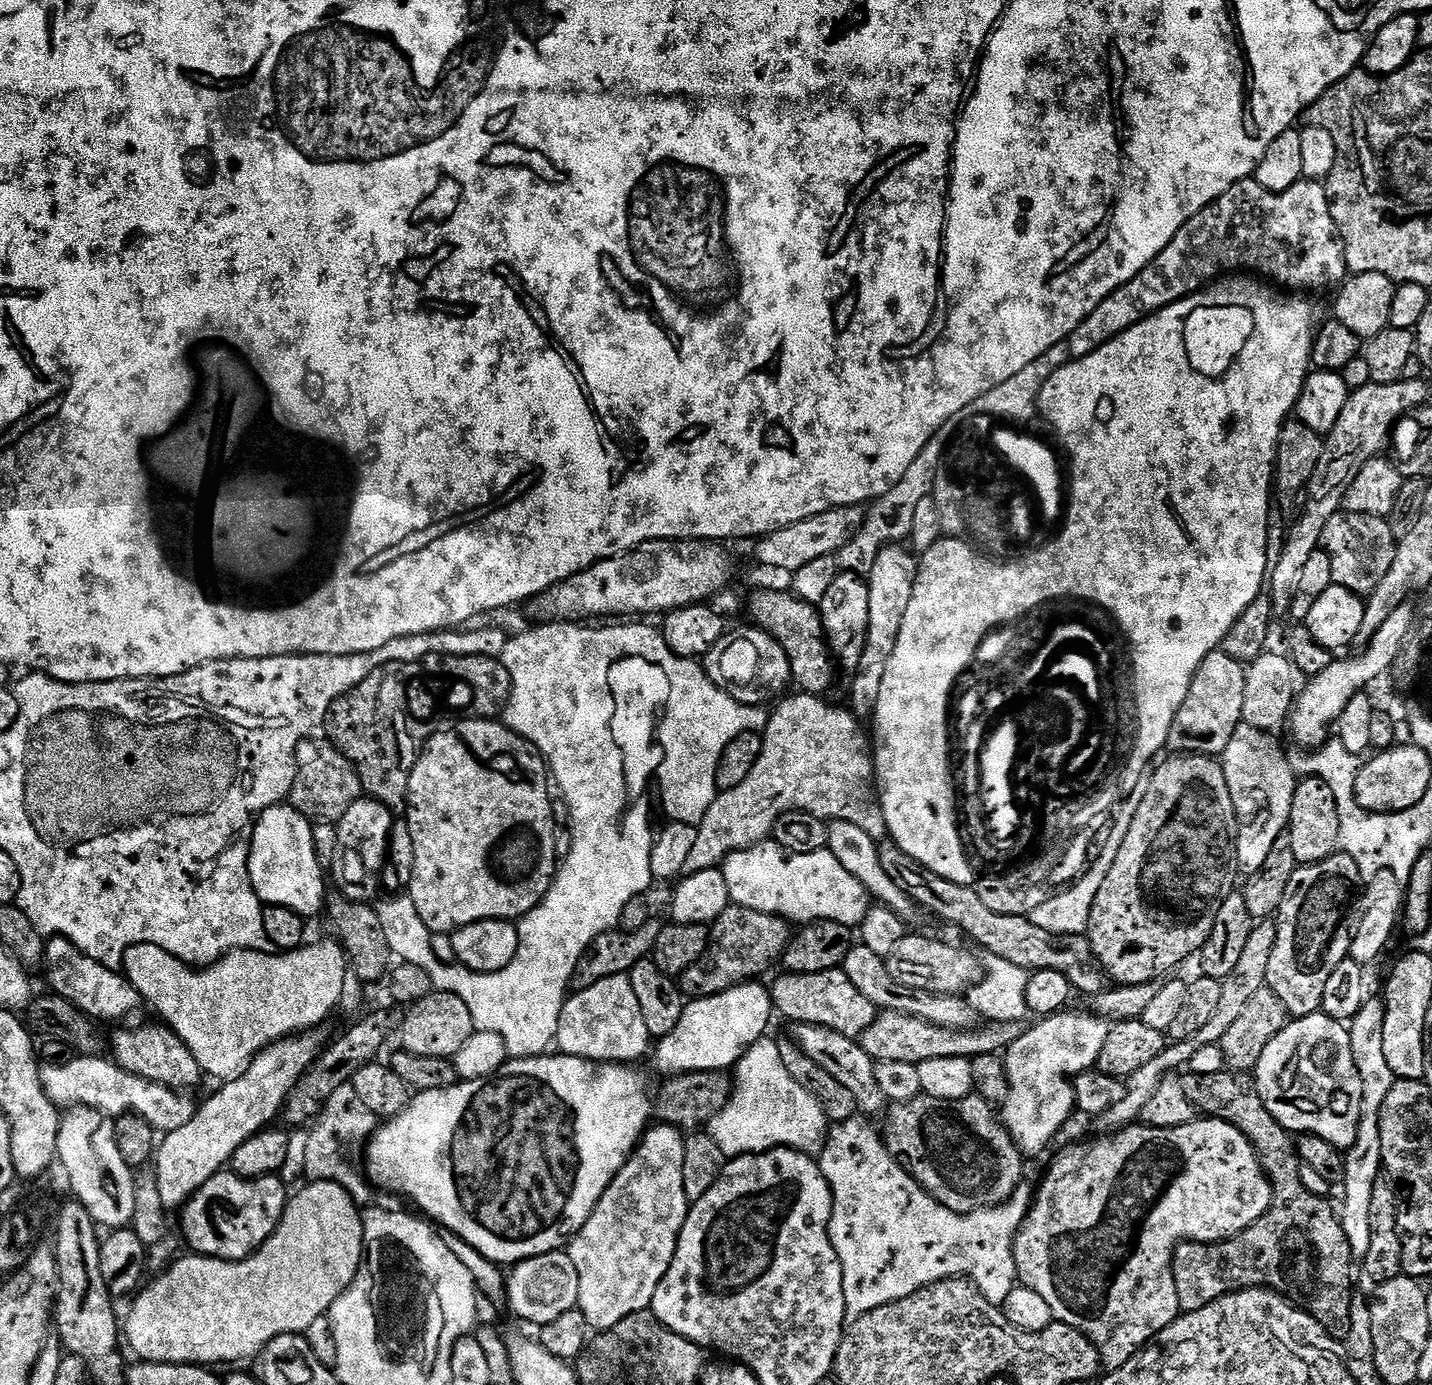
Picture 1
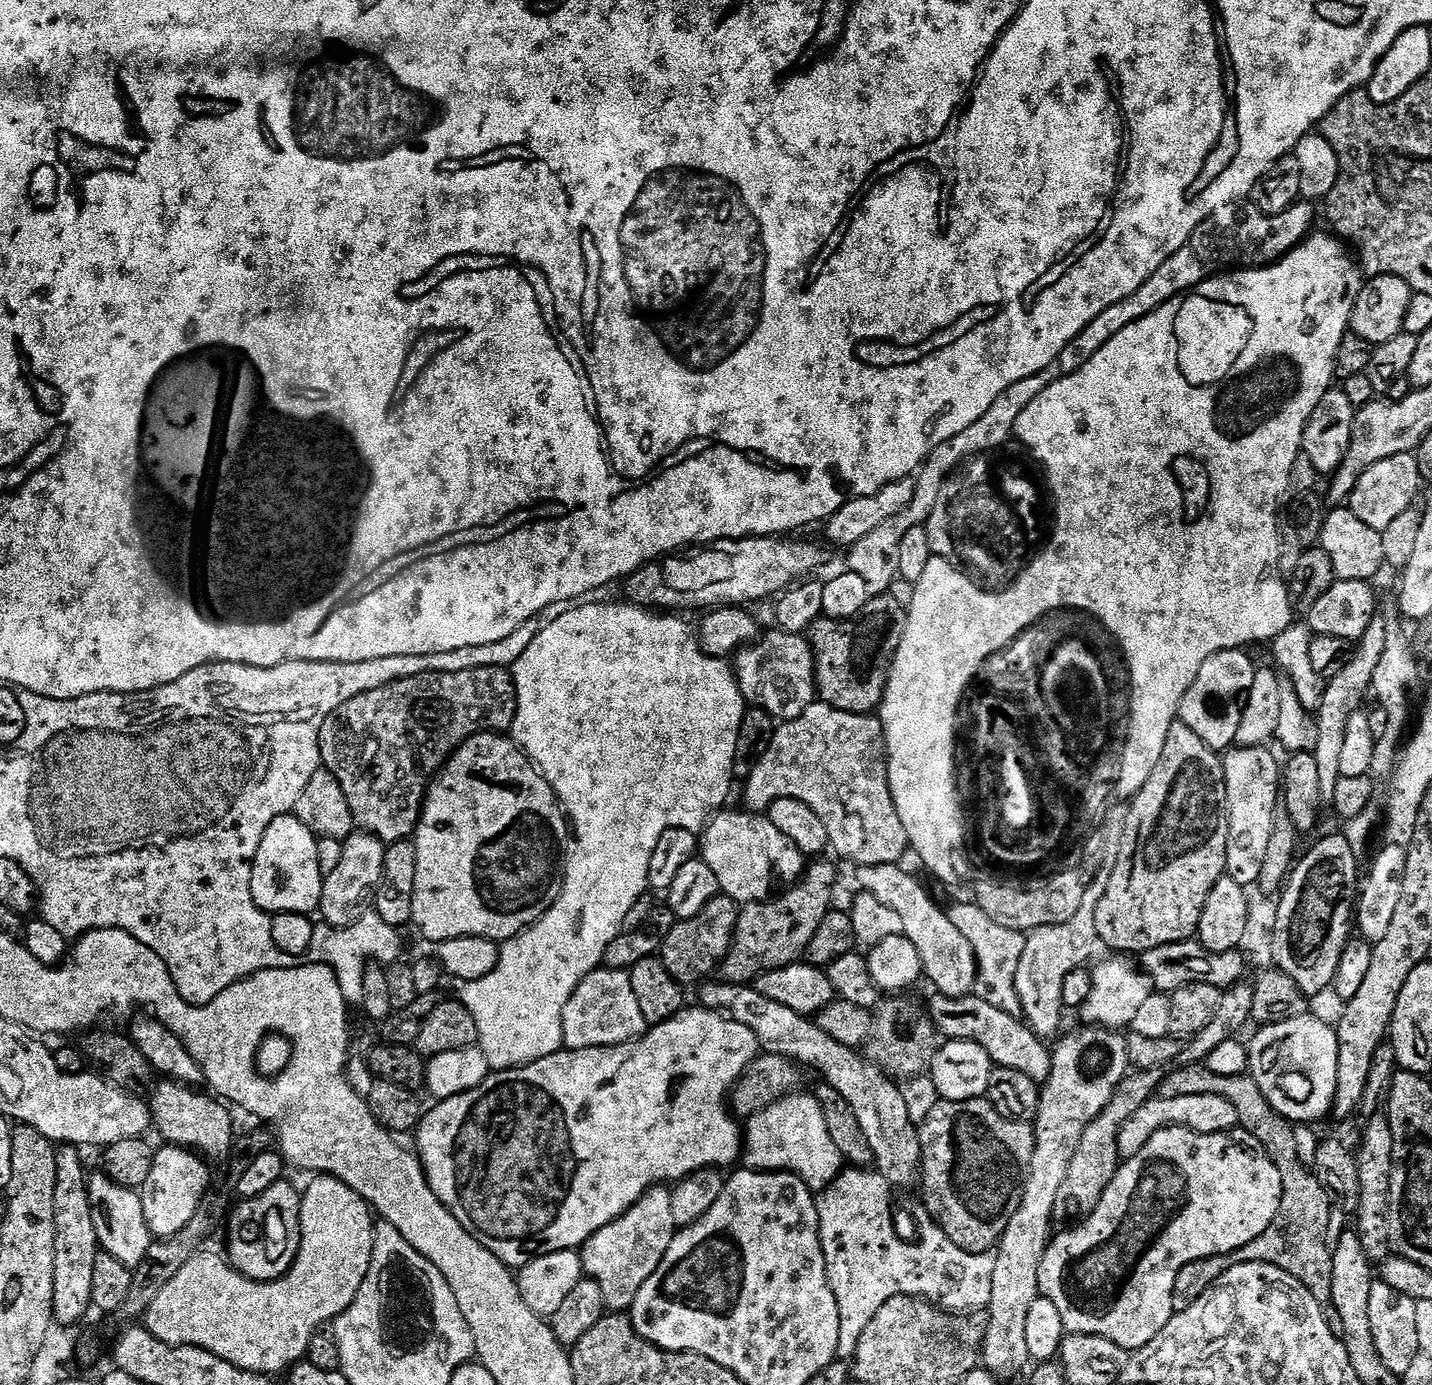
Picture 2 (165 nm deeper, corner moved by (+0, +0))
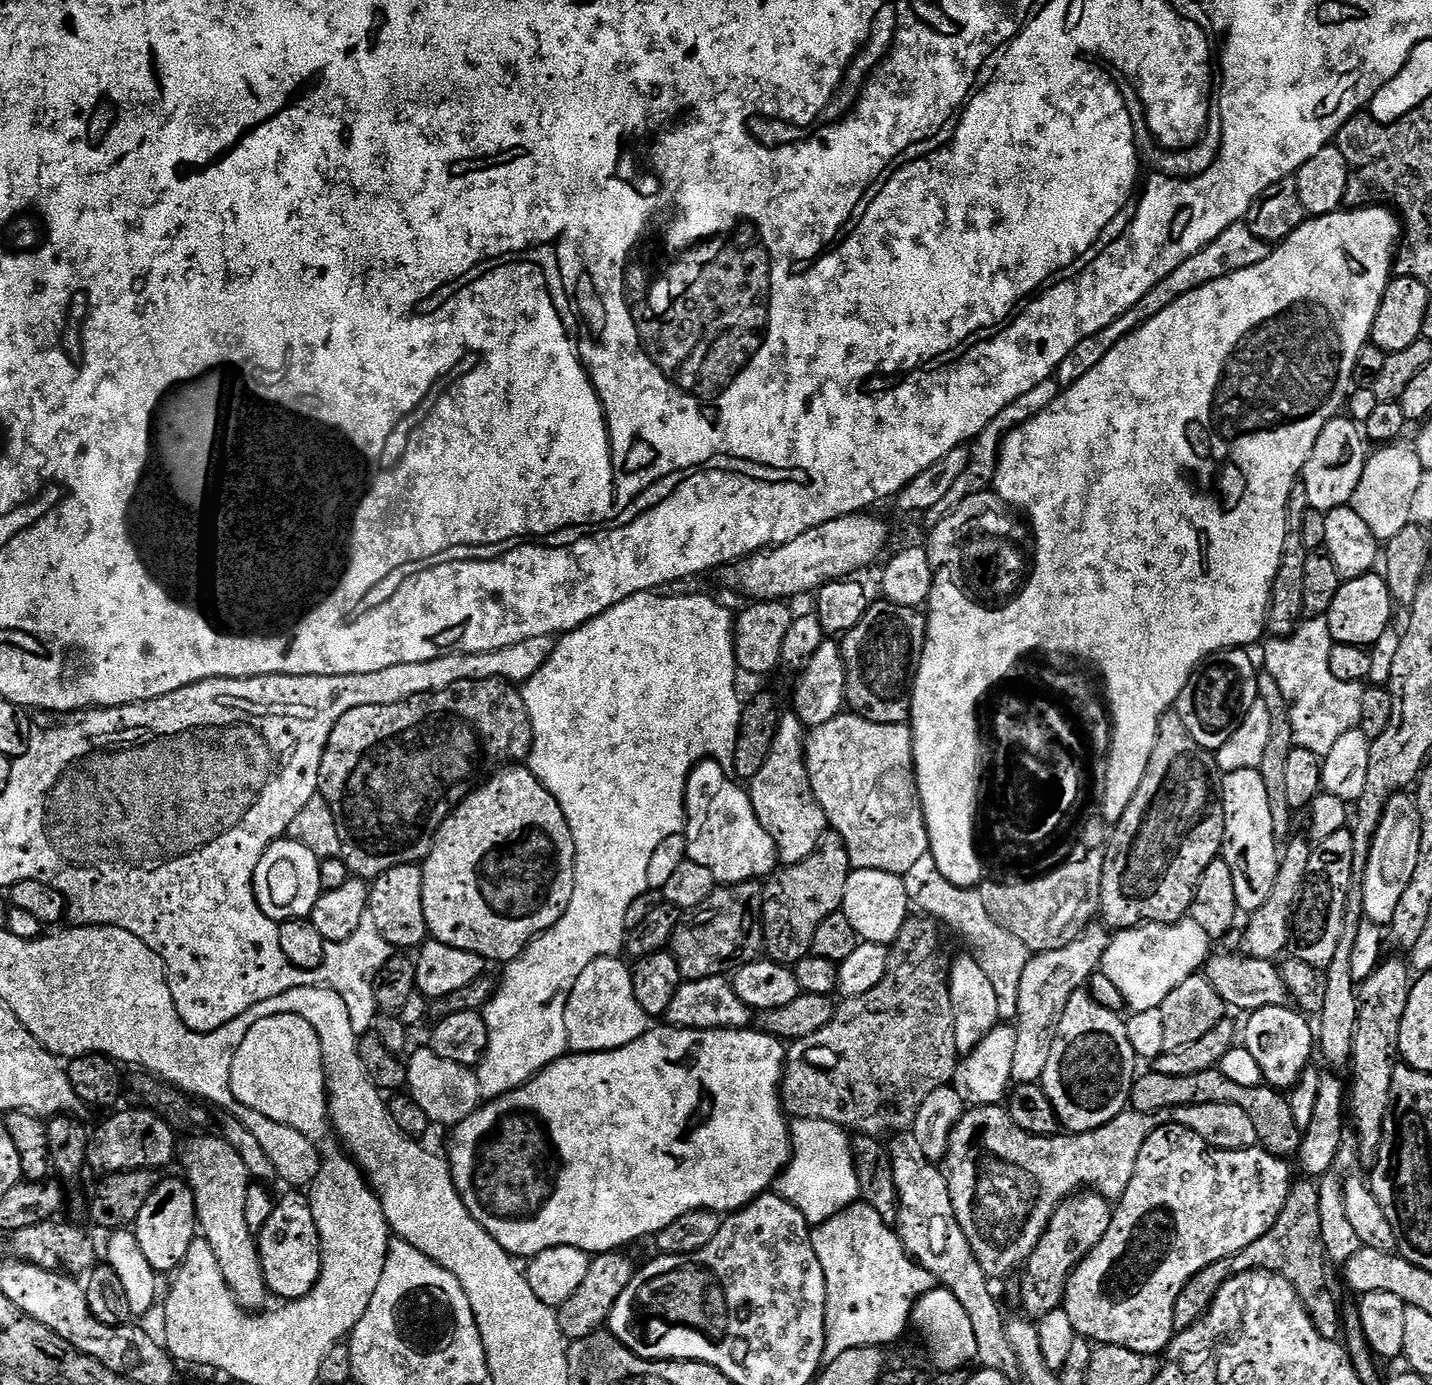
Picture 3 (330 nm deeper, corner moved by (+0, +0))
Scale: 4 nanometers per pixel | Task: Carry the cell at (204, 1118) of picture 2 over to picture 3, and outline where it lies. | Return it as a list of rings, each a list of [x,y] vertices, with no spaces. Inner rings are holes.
[[[192,1134],[178,1148],[178,1164],[180,1160],[186,1183],[194,1194],[198,1232],[206,1242],[210,1242],[210,1250],[214,1250],[214,1259],[222,1269],[222,1278],[226,1278],[226,1286],[230,1286],[240,1307],[260,1310],[270,1300],[270,1293],[262,1270],[257,1237],[246,1222],[246,1190],[250,1177],[233,1146],[219,1135],[208,1135]]]

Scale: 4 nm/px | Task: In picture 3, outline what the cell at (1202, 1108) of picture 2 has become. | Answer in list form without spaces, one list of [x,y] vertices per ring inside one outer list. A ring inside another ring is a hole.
[[[1199,1104],[1167,1108],[1161,1112],[1126,1110],[1118,1114],[1118,1118],[1106,1122],[1106,1126],[1098,1126],[1089,1132],[1054,1136],[1035,1136],[1022,1130],[1010,1118],[1007,1107],[969,1107],[950,1134],[948,1154],[942,1164],[946,1169],[950,1202],[954,1202],[958,1226],[962,1226],[962,1234],[966,1234],[974,1250],[978,1266],[982,1266],[982,1270],[990,1278],[996,1278],[1010,1275],[1019,1264],[1020,1267],[1027,1265],[1030,1254],[1034,1254],[1034,1246],[1038,1246],[1042,1234],[1048,1228],[1049,1218],[1068,1196],[1091,1189],[1099,1196],[1107,1198],[1109,1202],[1120,1200],[1122,1194],[1126,1194],[1126,1186],[1130,1186],[1130,1178],[1134,1178],[1134,1166],[1138,1166],[1138,1154],[1142,1154],[1146,1138],[1150,1138],[1156,1128],[1167,1124],[1186,1126],[1191,1132],[1202,1137],[1211,1149],[1246,1150],[1255,1148],[1260,1143],[1258,1130],[1254,1130],[1250,1114],[1246,1114],[1246,1110],[1242,1110],[1242,1106],[1237,1104]]]

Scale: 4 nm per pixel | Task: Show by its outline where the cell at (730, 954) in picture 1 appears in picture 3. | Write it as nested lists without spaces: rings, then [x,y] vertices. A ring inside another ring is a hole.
[[[834,831],[824,833],[823,843],[814,850],[810,858],[806,858],[797,864],[786,864],[777,867],[771,876],[767,877],[764,884],[764,947],[767,959],[785,966],[794,966],[802,958],[810,955],[814,933],[818,925],[830,914],[841,911],[846,898],[846,878],[854,871],[850,862],[850,854],[846,850],[840,835]]]

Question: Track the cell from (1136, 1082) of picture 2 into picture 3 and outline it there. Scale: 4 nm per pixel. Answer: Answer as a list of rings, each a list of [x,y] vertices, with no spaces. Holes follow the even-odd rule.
[[[1081,1190],[1075,1196],[1066,1197],[1058,1206],[1056,1213],[1049,1218],[1048,1228],[1042,1234],[1034,1254],[1030,1254],[1024,1278],[1020,1282],[1020,1302],[1032,1318],[1050,1314],[1064,1302],[1064,1291],[1072,1272],[1102,1242],[1106,1230],[1110,1230],[1112,1208],[1104,1196],[1091,1190]]]

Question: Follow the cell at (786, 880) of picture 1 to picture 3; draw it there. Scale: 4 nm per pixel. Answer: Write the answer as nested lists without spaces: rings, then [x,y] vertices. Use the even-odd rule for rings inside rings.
[[[709,758],[701,760],[688,776],[684,795],[688,859],[698,862],[698,866],[706,866],[720,886],[745,884],[747,880],[771,876],[778,867],[774,838],[762,830],[751,798],[735,779],[722,781],[714,792],[708,789],[708,776],[715,772],[718,765]]]

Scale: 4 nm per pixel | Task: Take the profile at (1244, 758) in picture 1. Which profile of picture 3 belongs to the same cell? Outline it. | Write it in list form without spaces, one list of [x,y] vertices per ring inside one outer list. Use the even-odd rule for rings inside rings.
[[[1260,769],[1227,773],[1220,781],[1220,801],[1224,807],[1222,859],[1230,866],[1234,898],[1238,898],[1240,912],[1250,914],[1273,893],[1282,855],[1274,834],[1274,818],[1270,814],[1270,794],[1266,794],[1266,782],[1262,780]]]

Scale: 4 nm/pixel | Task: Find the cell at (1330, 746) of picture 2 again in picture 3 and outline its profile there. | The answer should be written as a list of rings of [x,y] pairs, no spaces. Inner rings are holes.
[[[1289,839],[1283,845],[1278,882],[1274,882],[1274,891],[1270,894],[1270,898],[1247,917],[1248,925],[1240,936],[1241,942],[1244,943],[1243,955],[1275,961],[1289,951],[1288,940],[1292,937],[1292,915],[1296,912],[1297,904],[1300,903],[1300,891],[1304,889],[1306,866],[1310,866],[1313,850],[1313,845],[1307,839],[1304,839],[1305,841],[1296,839]]]

